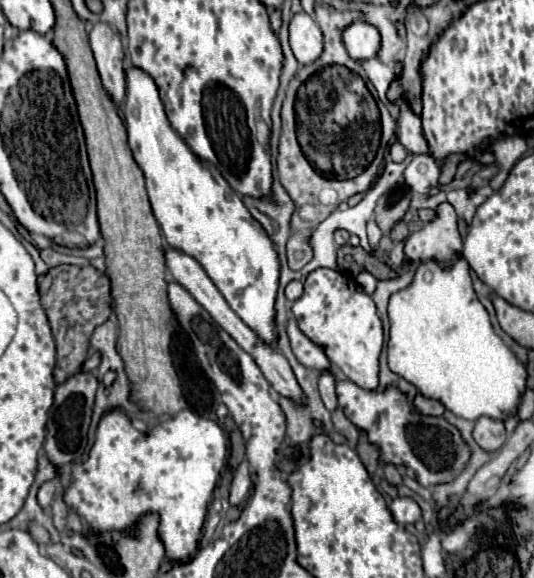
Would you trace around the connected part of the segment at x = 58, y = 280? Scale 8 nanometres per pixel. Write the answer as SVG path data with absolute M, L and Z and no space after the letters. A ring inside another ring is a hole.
M56 266L50 270L52 286L46 296L42 296L42 306L46 310L48 322L52 326L52 334L56 340L56 370L54 378L58 382L68 380L72 374L82 370L82 364L88 350L88 338L92 330L106 322L112 314L112 296L110 296L110 280L98 268L90 266Z

